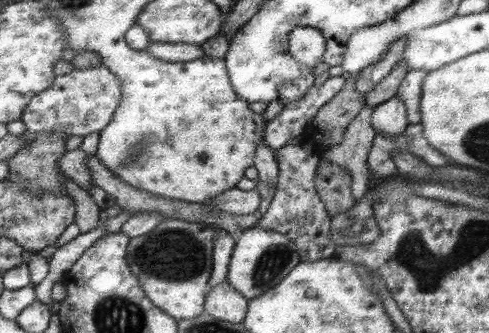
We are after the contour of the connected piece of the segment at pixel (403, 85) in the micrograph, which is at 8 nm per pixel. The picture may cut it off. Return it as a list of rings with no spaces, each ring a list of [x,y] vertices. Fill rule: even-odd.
[[[409,70],[404,79],[400,82],[400,87],[396,91],[394,98],[398,98],[398,102],[402,102],[402,106],[407,114],[407,124],[417,124],[420,122],[421,114],[420,105],[420,89],[422,89],[422,81],[426,79],[428,72],[422,70]]]

